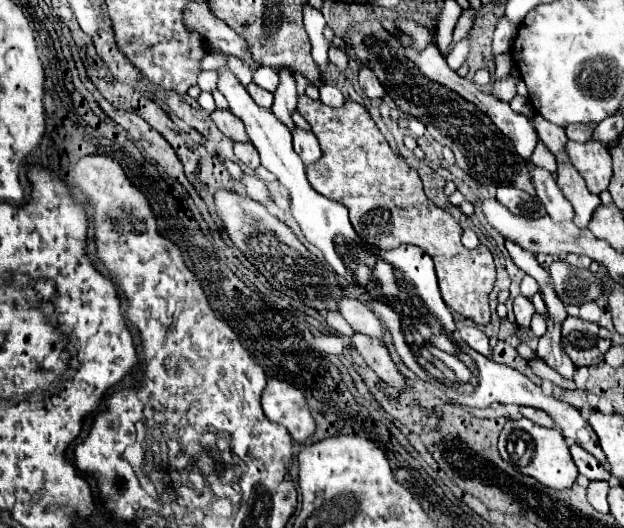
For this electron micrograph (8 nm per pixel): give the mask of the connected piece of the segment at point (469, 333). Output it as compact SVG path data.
M460 328L458 332L460 332L462 340L464 340L470 348L474 348L474 350L480 352L480 354L484 354L486 358L492 356L492 350L490 350L490 344L488 344L488 336L486 336L480 328Z

